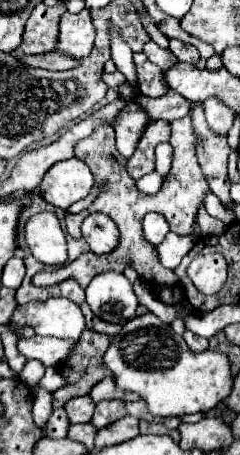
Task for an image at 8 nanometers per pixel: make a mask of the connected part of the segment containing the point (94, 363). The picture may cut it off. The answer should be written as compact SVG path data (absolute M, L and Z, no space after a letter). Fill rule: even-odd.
M85 330L81 334L77 348L61 364L61 372L69 378L69 386L55 392L55 408L63 408L71 398L89 394L97 382L101 382L105 376L111 376L111 370L103 366L103 354L107 352L109 342L111 340L107 334L93 330Z

